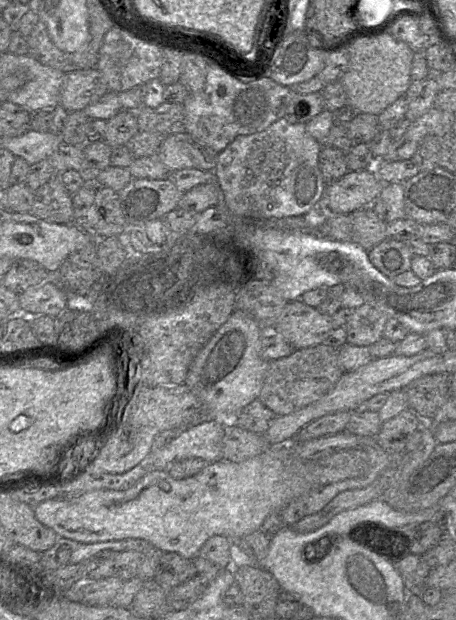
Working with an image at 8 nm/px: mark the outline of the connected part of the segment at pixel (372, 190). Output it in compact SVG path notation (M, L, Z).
M372 169L349 171L340 179L327 183L323 197L332 214L347 214L369 207L384 185Z

